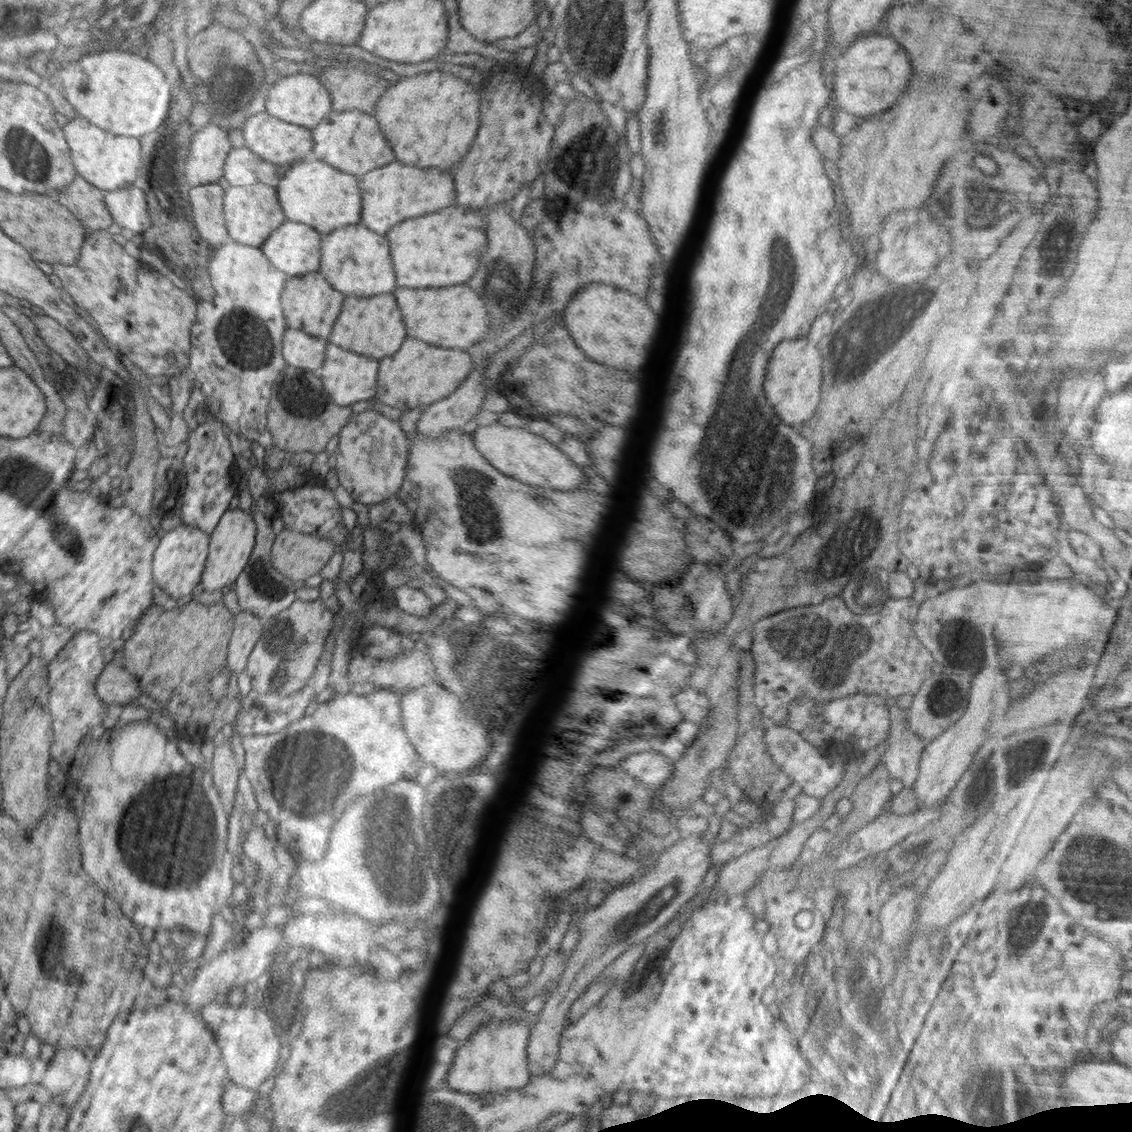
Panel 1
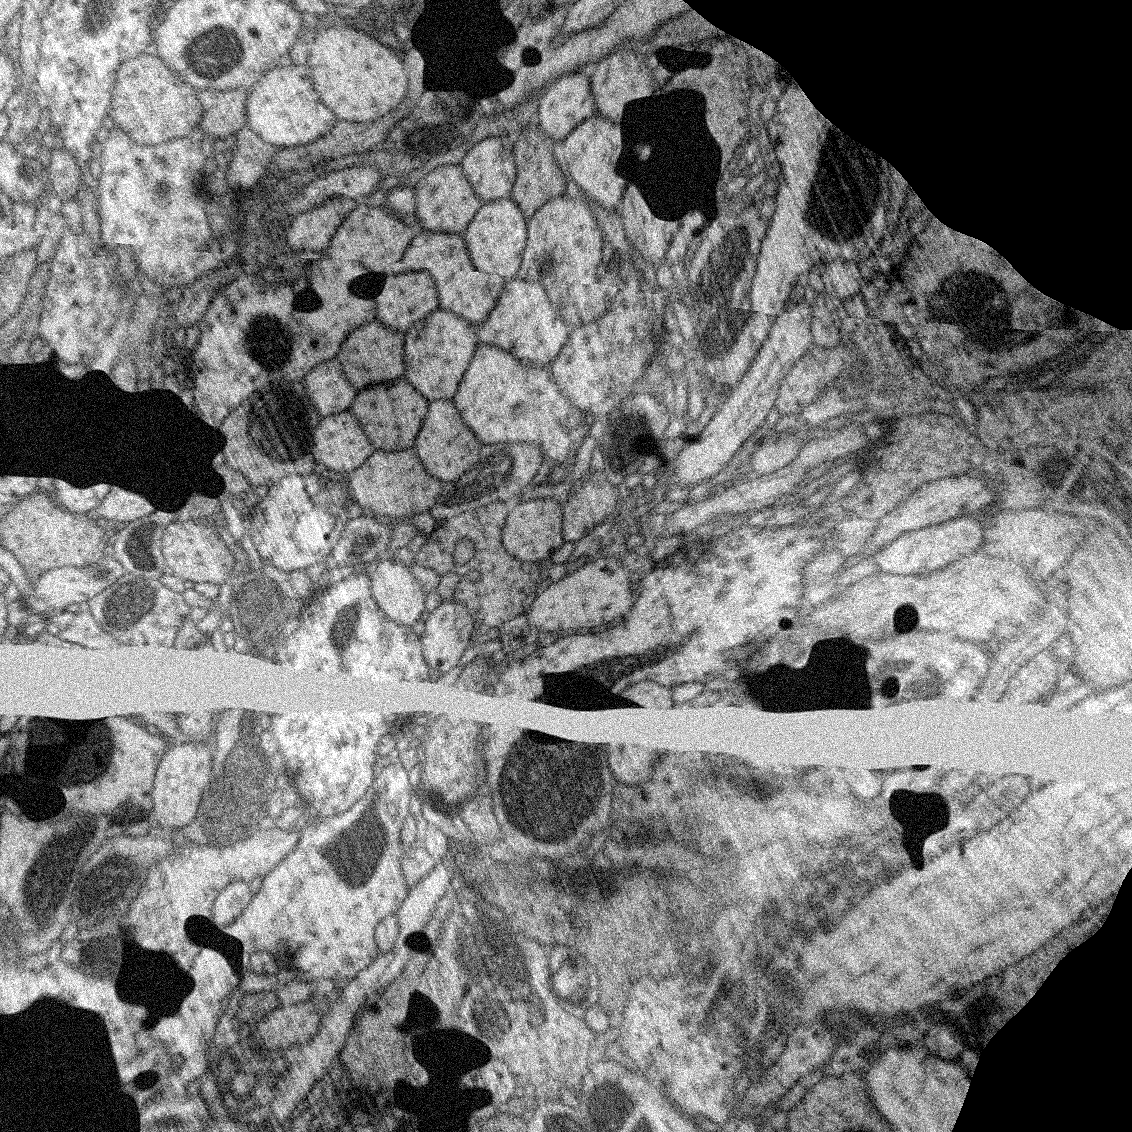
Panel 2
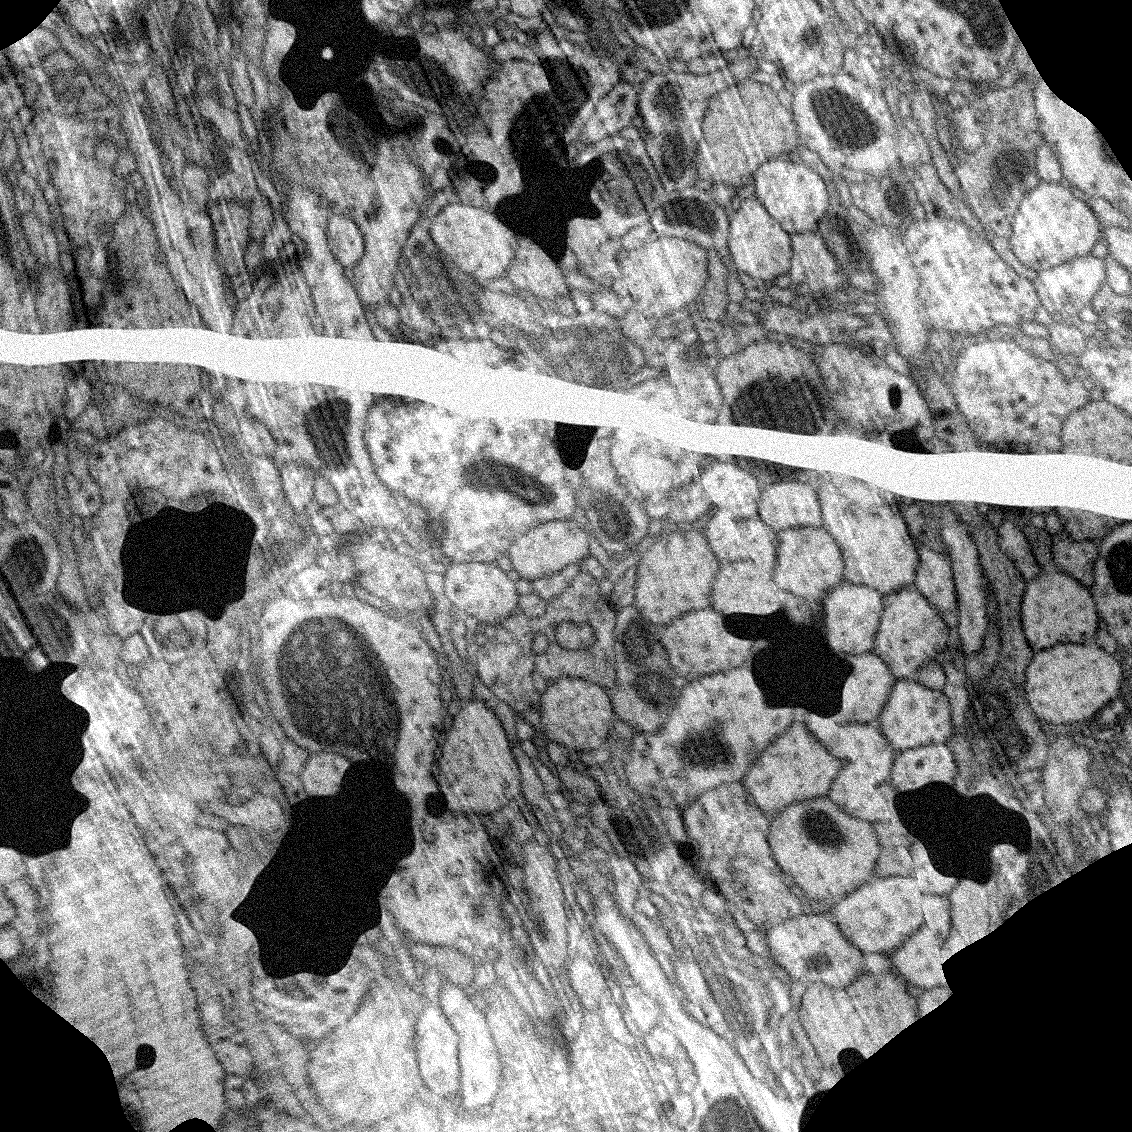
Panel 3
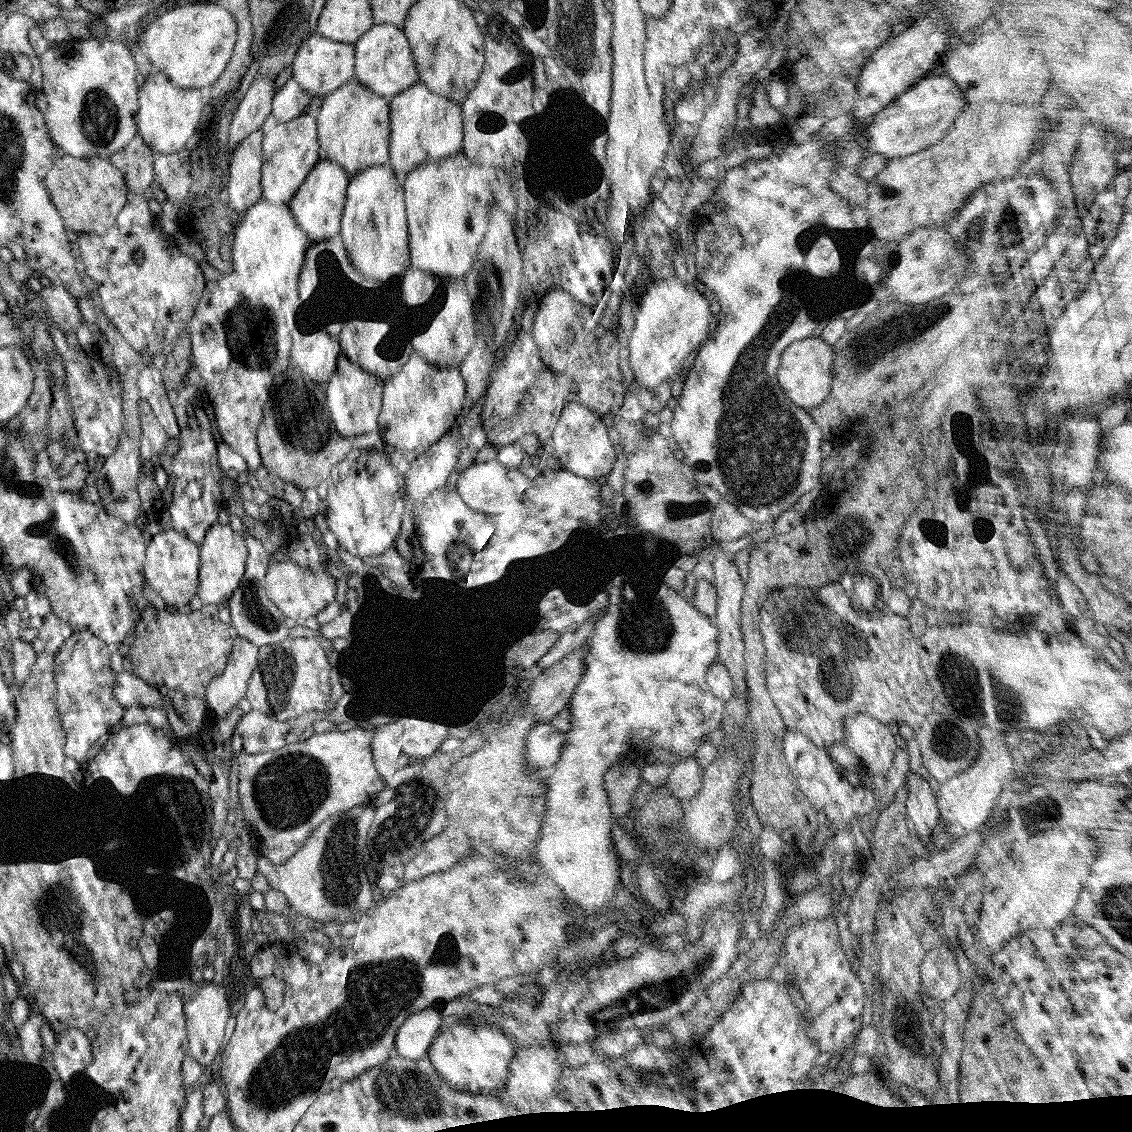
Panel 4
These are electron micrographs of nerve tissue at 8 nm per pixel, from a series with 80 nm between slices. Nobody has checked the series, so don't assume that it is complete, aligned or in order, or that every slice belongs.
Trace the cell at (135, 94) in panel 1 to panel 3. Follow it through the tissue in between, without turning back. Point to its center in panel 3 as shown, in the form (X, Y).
(1067, 683)

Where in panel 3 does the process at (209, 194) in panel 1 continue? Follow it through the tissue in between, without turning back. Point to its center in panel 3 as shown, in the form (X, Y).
(934, 580)

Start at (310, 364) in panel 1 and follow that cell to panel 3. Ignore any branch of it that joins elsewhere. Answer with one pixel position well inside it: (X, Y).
(783, 506)

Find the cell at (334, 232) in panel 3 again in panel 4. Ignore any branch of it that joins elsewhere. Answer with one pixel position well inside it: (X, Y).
(545, 743)

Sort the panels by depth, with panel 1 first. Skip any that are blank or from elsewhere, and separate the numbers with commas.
1, 4, 2, 3

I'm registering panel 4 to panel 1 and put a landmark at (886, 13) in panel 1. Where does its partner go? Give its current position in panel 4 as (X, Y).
(942, 54)

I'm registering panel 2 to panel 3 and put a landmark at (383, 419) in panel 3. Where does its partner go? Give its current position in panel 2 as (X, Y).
(324, 808)

